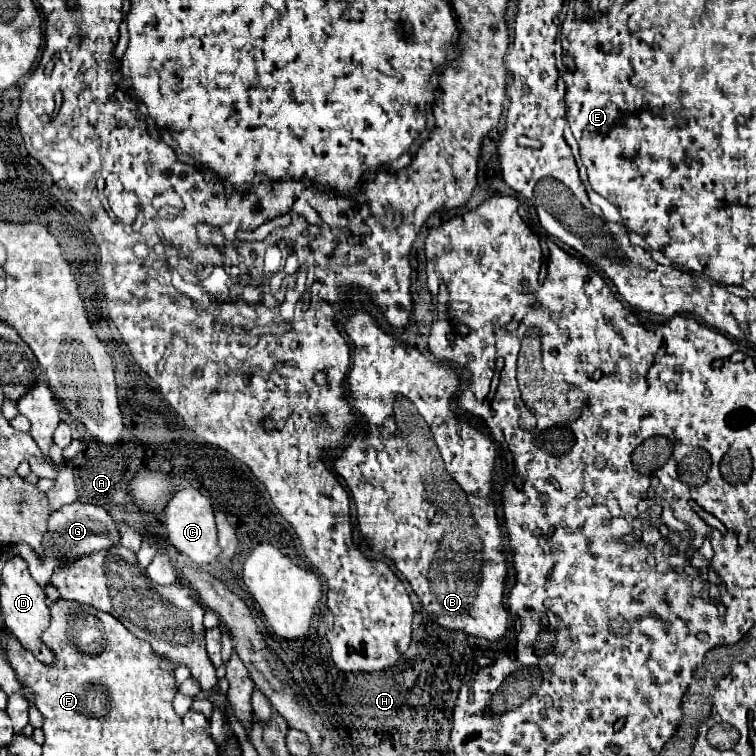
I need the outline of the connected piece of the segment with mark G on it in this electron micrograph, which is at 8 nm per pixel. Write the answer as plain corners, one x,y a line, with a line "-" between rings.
74,502
74,504
68,504
68,506
64,506
64,508
60,508
60,510
50,514
48,532
44,534
44,540
42,540
44,554
36,554
28,544
14,544
14,548
28,562
32,578
40,586
46,586
56,568
66,568
76,558
80,558
84,554
108,550
108,548
116,546
118,542
120,542
118,524
114,522
114,518
104,508
94,506
94,504

